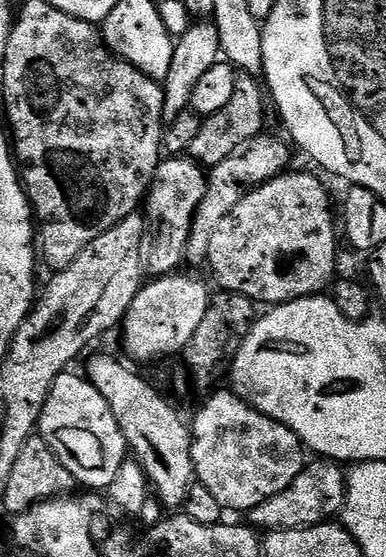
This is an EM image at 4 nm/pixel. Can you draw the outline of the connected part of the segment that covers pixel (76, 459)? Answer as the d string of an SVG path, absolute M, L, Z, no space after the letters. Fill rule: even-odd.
M71 371L59 375L52 383L40 415L38 434L70 470L77 483L94 492L105 491L114 482L115 475L128 456L124 435L106 400L83 375L78 376Z

